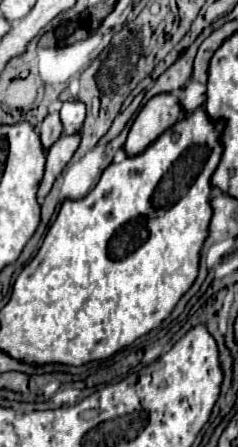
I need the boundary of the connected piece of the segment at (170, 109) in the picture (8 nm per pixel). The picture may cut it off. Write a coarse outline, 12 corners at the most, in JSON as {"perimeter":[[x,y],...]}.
{"perimeter":[[164,92],[138,112],[124,144],[128,156],[178,122],[182,102]]}

